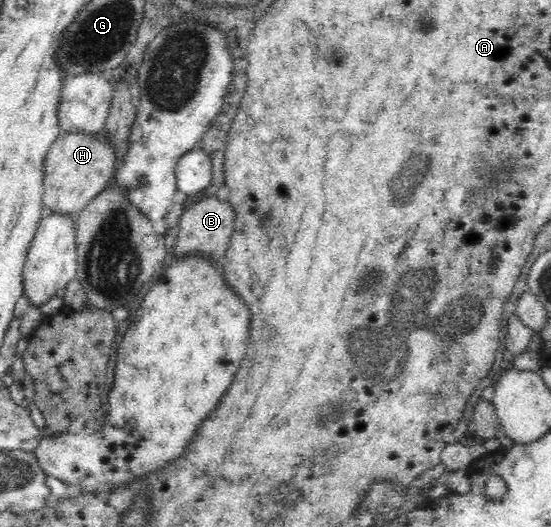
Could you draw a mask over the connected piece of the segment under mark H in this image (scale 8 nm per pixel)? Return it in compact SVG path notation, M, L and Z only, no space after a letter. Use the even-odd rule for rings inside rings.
M105 130L91 133L65 131L51 144L45 159L44 210L79 216L90 201L107 189L118 158Z

